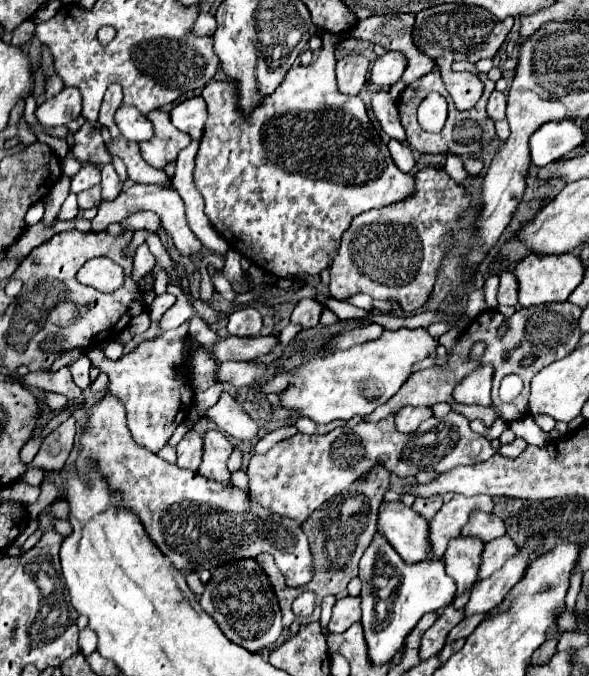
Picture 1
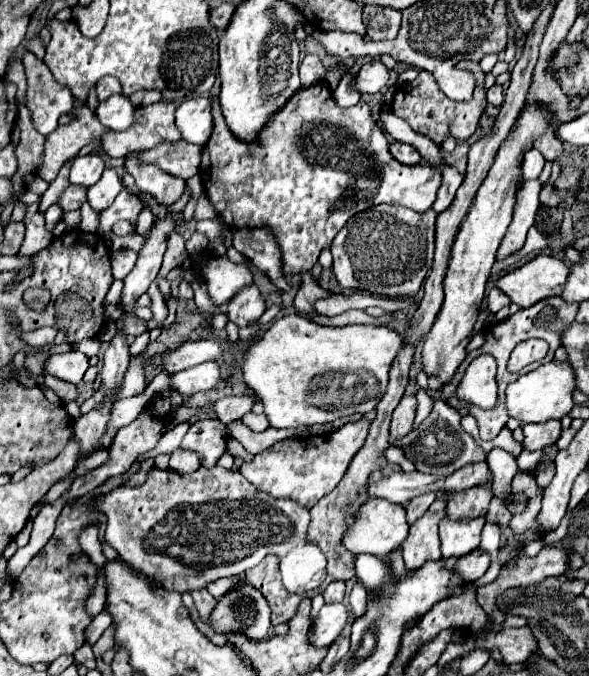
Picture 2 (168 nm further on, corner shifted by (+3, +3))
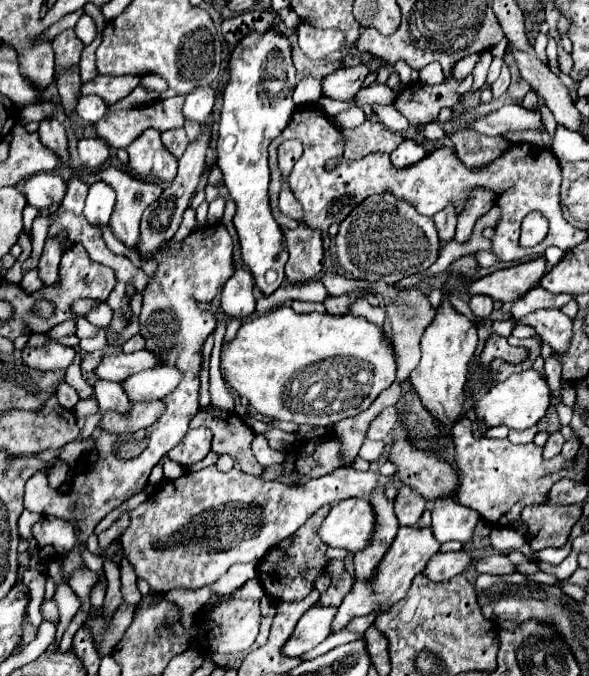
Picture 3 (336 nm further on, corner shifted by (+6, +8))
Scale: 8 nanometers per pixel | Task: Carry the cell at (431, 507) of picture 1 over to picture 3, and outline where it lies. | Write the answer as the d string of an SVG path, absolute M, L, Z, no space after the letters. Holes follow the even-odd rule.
M401 486L395 496L395 516L401 526L415 526L425 510L425 498L421 498L413 488Z

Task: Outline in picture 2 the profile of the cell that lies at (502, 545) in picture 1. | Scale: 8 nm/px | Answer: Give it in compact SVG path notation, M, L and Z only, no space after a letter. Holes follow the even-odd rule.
M474 549L472 553L458 559L458 573L464 577L464 581L476 581L480 579L486 569L490 567L490 555L484 549Z

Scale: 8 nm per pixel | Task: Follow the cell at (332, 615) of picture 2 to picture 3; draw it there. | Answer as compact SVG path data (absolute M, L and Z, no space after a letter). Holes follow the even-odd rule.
M319 606L309 608L297 622L293 636L289 636L281 654L289 656L289 658L299 658L305 652L313 650L317 644L321 644L331 634L331 622L333 622L335 612L337 610L329 608L329 606L327 608L319 608Z

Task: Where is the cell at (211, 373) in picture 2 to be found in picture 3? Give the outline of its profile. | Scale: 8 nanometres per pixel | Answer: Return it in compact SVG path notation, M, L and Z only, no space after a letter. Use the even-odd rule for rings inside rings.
M157 366L145 372L137 372L129 376L121 386L131 402L145 402L145 400L159 400L167 396L181 380L181 372L177 368Z

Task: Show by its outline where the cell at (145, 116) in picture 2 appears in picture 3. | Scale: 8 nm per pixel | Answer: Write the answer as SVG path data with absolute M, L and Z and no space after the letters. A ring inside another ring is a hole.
M173 96L173 98L165 98L165 100L157 100L151 106L135 106L135 108L125 108L125 110L107 110L107 114L93 124L95 134L99 138L103 138L109 146L113 148L127 148L143 130L147 128L155 128L159 132L171 130L171 128L181 128L185 122L185 116L181 116L181 108L183 108L185 96Z

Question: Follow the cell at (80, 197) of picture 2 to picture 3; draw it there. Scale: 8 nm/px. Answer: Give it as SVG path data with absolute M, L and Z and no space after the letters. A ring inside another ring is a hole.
M41 172L25 180L23 194L27 202L35 208L49 208L53 202L61 202L65 196L65 182L61 176L51 172Z

